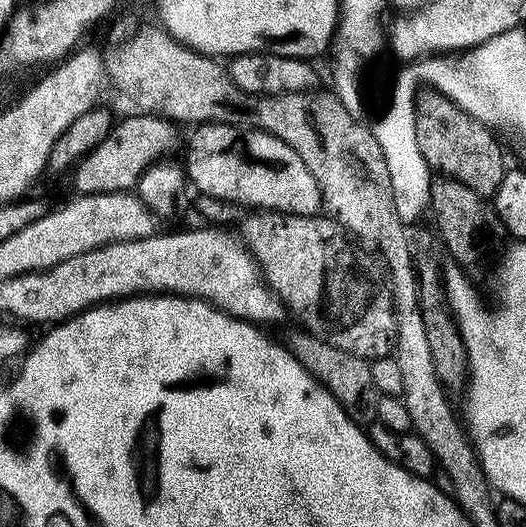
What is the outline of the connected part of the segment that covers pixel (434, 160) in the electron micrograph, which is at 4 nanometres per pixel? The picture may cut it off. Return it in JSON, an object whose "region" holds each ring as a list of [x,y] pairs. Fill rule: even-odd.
{"region":[[[433,90],[418,92],[415,124],[418,154],[427,169],[451,176],[456,182],[464,182],[468,190],[476,190],[476,194],[484,198],[493,197],[508,171],[508,164],[494,137],[497,135],[487,125],[481,124],[475,116],[468,115],[441,92]]]}

